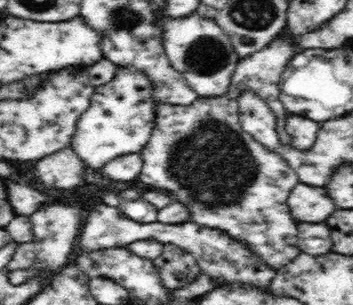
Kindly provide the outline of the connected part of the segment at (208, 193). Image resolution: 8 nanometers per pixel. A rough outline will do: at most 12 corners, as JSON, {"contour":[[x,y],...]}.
{"contour":[[281,32],[239,59],[226,93],[156,104],[142,183],[272,269],[300,253],[300,181],[242,131],[253,91],[279,101],[300,47]]}

